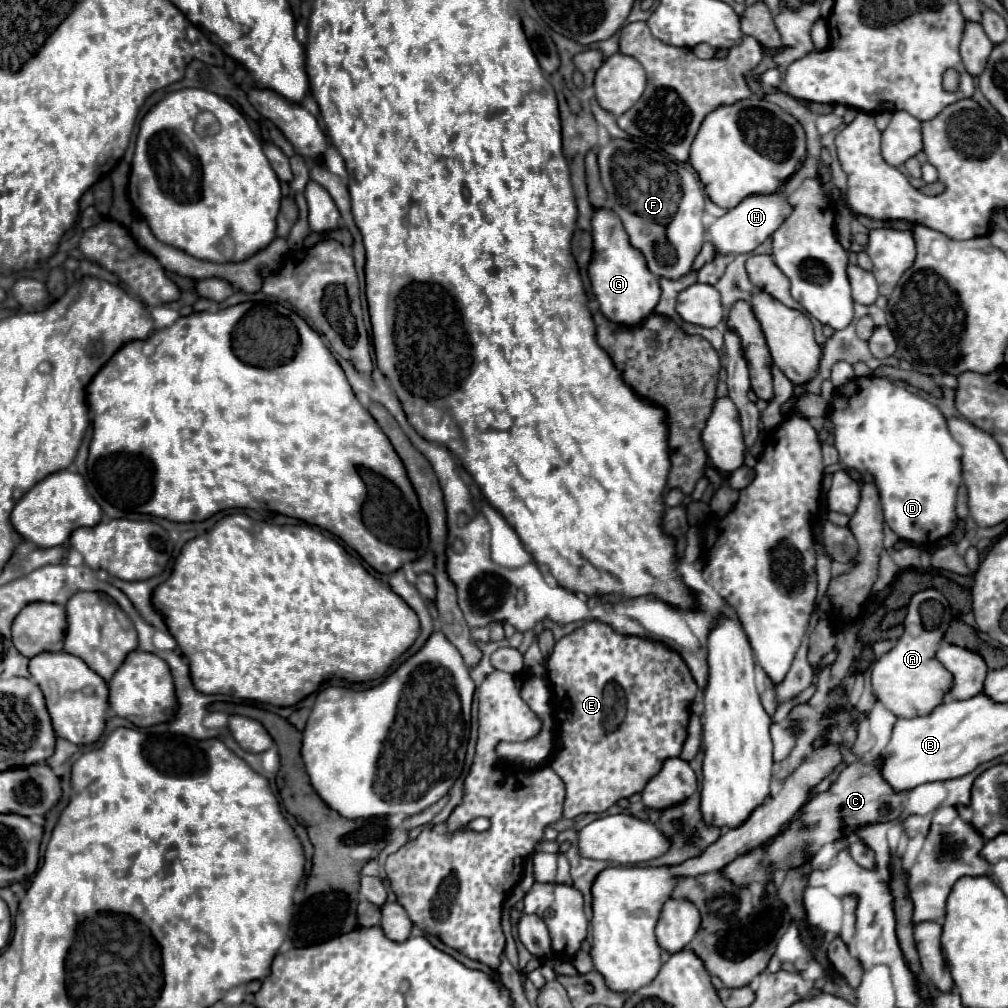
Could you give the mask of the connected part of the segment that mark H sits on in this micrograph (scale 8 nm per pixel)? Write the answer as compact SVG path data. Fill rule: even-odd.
M784 186L772 194L752 194L746 196L736 208L728 210L722 218L718 218L708 228L708 236L716 246L718 254L746 254L752 252L756 246L760 246L764 240L768 240L790 214L792 204L784 194Z

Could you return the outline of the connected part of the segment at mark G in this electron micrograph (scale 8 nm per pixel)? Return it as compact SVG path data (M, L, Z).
M598 208L594 212L592 236L594 252L588 266L588 276L592 282L592 292L600 302L600 310L606 312L610 320L618 320L618 324L640 324L650 312L654 312L660 300L658 278L648 270L642 252L630 244L622 222L610 208Z

